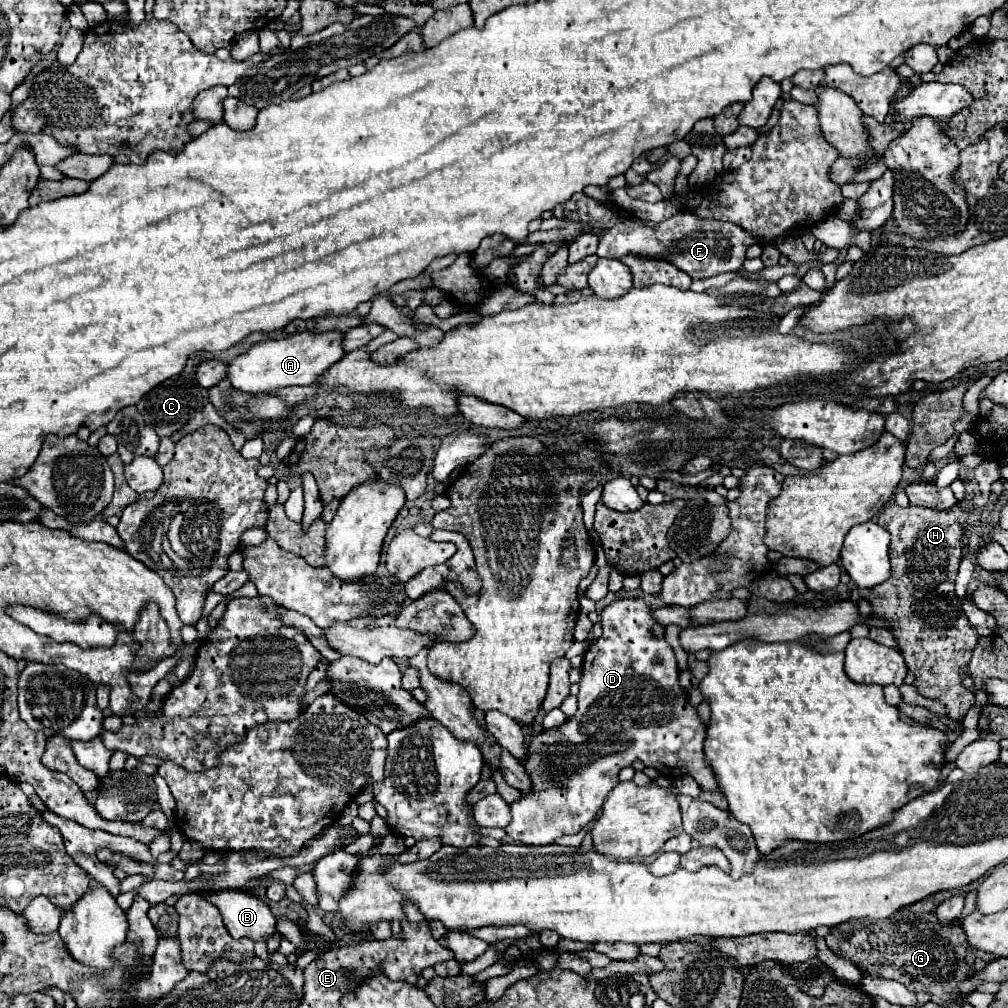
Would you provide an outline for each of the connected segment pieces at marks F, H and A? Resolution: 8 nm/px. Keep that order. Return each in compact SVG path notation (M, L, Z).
M678 212L660 224L648 224L638 218L630 218L628 222L616 224L612 230L606 230L598 244L600 258L622 258L624 254L640 254L648 258L664 258L688 272L690 278L710 278L722 272L734 272L744 264L746 248L752 244L766 246L770 244L764 238L756 238L748 234L744 228L732 222L720 222L712 218L698 218L692 212Z
M888 502L878 516L878 524L888 530L892 538L892 576L874 588L862 588L860 594L870 600L876 616L896 622L890 630L900 642L908 672L916 676L914 686L920 696L942 702L946 706L946 716L962 722L976 700L974 694L962 686L964 674L960 674L960 666L968 664L978 644L978 634L968 624L962 604L954 594L962 540L968 528L968 510L958 504L950 510L930 510L920 506L900 508L896 502Z
M302 332L288 338L272 338L252 346L246 354L238 356L228 370L232 386L246 394L268 394L284 386L310 386L332 364L336 364L346 352L342 348L344 332Z

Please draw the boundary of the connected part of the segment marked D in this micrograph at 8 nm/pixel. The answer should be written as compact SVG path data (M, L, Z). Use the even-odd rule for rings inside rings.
M624 598L624 600L614 600L612 604L608 604L602 614L600 614L600 624L604 634L588 648L588 652L584 654L584 664L582 664L582 678L580 678L580 692L578 692L578 714L572 716L570 720L564 722L564 726L560 728L552 728L552 730L544 730L542 734L538 734L532 744L528 746L528 758L524 760L524 768L528 772L528 776L534 782L534 788L528 796L524 796L524 800L510 804L512 808L512 822L506 826L506 834L522 844L530 844L530 846L544 846L544 844L552 844L556 838L564 836L564 834L578 834L590 820L594 820L598 808L604 804L606 796L610 794L610 790L618 784L618 772L624 766L630 766L636 758L644 762L644 766L652 766L656 768L662 776L672 778L674 772L682 774L686 770L686 774L690 774L702 790L718 790L718 780L714 776L714 770L710 766L704 766L704 738L706 738L706 724L700 720L696 708L688 702L686 692L680 688L678 684L678 666L676 666L676 658L674 652L670 648L670 644L664 640L664 626L652 618L652 608L650 602L642 600L642 598Z

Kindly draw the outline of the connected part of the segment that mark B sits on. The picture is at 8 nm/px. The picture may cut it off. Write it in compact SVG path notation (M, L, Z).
M210 884L202 886L200 894L220 910L232 938L252 938L256 942L268 940L268 936L274 934L276 918L258 896L240 888L216 888Z

